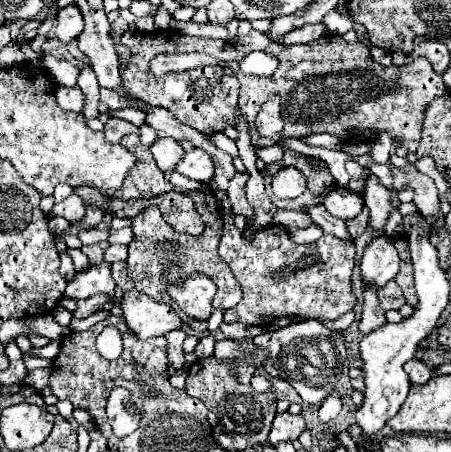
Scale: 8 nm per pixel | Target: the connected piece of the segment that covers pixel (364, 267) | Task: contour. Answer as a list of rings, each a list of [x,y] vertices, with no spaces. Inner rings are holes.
[[[378,237],[372,239],[372,243],[364,251],[364,257],[360,261],[360,279],[362,283],[384,287],[388,281],[396,277],[398,267],[400,259],[392,239]]]

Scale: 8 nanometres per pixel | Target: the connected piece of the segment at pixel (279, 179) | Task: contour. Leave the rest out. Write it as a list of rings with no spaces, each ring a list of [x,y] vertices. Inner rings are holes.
[[[284,167],[274,176],[272,190],[280,199],[297,198],[306,190],[306,178],[296,167]]]

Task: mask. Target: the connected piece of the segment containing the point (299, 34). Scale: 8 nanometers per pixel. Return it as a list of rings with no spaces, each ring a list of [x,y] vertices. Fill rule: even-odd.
[[[316,23],[316,25],[304,25],[300,29],[292,29],[288,31],[286,35],[282,35],[278,39],[280,45],[294,45],[294,43],[308,43],[308,41],[314,41],[316,37],[322,37],[326,33],[324,25],[322,23]]]

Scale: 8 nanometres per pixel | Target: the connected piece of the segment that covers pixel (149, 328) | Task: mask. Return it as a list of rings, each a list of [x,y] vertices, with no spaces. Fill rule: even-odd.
[[[136,289],[122,295],[120,307],[128,327],[136,333],[138,339],[166,335],[168,331],[182,327],[180,317],[170,305],[158,303]]]

